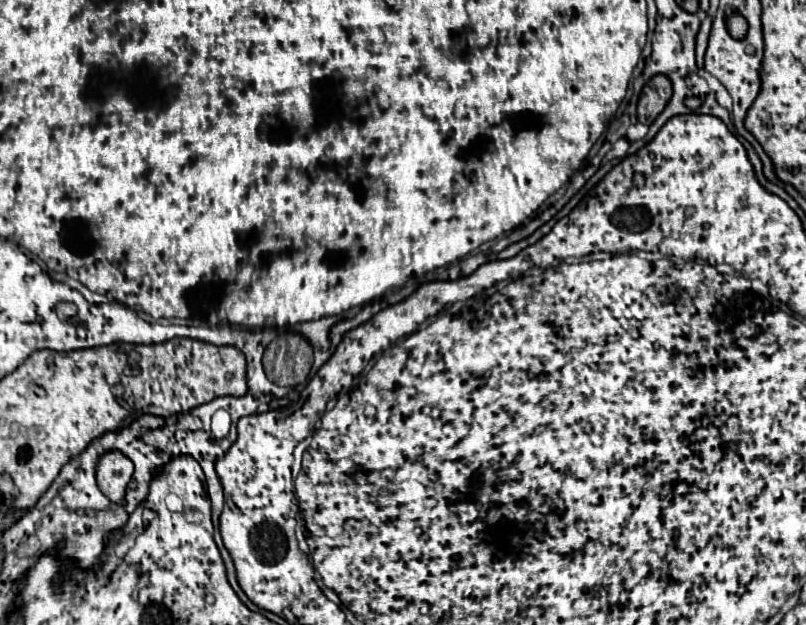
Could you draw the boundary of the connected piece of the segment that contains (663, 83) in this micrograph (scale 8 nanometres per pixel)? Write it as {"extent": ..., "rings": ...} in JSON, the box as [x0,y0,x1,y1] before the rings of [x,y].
{"extent":[638,74,672,126],"rings":[[[664,74],[654,76],[646,86],[642,88],[640,100],[638,100],[638,120],[646,126],[650,126],[656,116],[664,110],[672,96],[672,84]]]}

